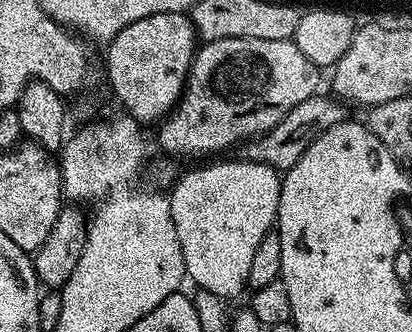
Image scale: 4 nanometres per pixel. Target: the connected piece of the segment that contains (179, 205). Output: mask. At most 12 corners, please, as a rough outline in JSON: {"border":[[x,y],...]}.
{"border":[[238,159],[170,186],[182,268],[232,299],[279,216],[280,174]]}

